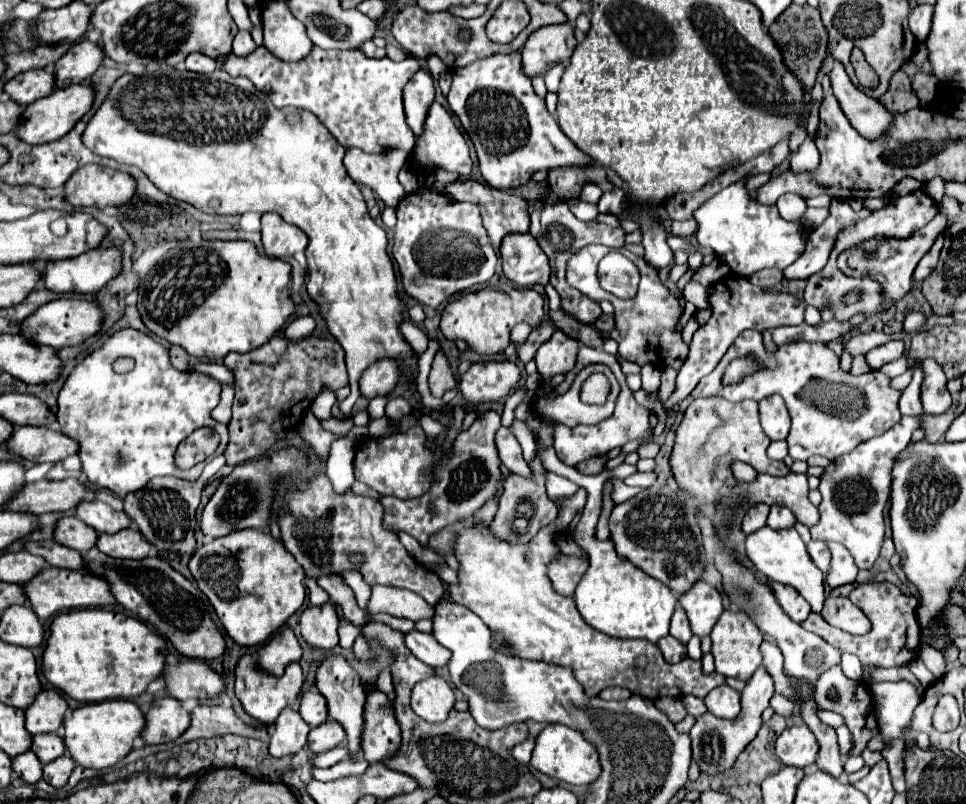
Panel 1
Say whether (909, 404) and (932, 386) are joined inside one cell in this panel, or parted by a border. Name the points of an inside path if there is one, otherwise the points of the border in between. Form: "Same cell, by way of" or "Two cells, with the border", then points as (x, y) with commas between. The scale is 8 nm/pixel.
Two cells, with the border (921, 364), (923, 371), (923, 383), (922, 388), (920, 389), (920, 397), (924, 414)

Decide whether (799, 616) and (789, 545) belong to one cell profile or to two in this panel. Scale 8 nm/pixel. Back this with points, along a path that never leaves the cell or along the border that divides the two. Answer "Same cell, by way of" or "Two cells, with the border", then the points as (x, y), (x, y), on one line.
Two cells, with the border (768, 581), (786, 584), (795, 588), (795, 590), (797, 590), (797, 592), (799, 592), (799, 594), (803, 596), (803, 598), (810, 604), (812, 613)

